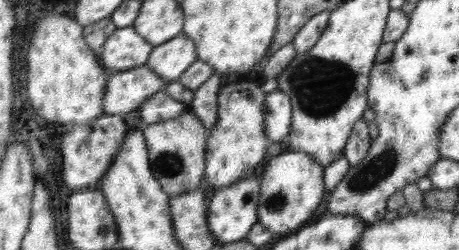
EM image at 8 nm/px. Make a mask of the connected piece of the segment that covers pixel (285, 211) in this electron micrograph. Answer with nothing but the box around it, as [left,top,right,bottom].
[259,151,324,234]

